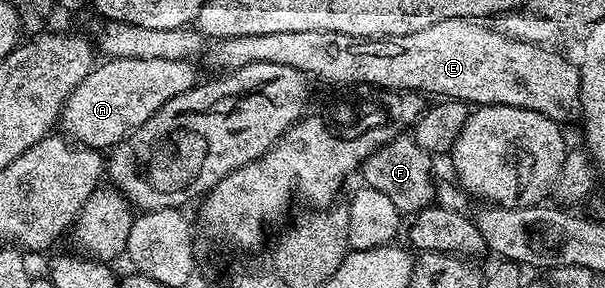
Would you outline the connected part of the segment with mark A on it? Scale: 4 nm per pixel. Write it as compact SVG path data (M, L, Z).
M105 58L97 62L78 89L70 93L60 110L59 126L64 126L63 134L77 144L93 149L111 149L131 131L146 125L146 121L150 121L166 101L197 86L196 65L187 59Z

